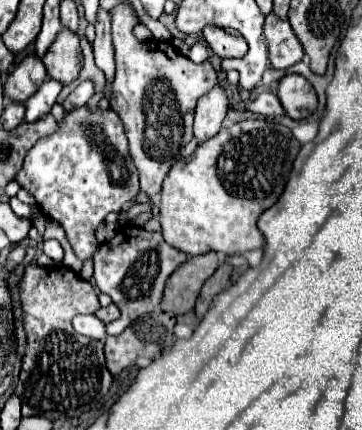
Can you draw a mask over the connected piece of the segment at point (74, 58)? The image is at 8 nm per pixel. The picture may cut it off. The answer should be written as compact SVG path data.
M60 30L58 38L54 40L54 44L48 48L48 52L44 54L42 62L48 70L48 76L62 82L62 84L70 84L72 80L78 78L80 74L80 38L70 32L70 30Z

